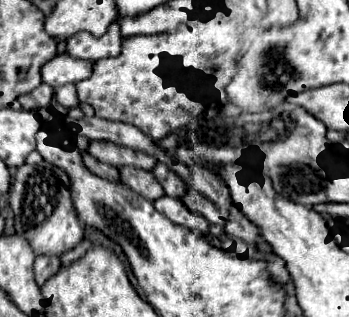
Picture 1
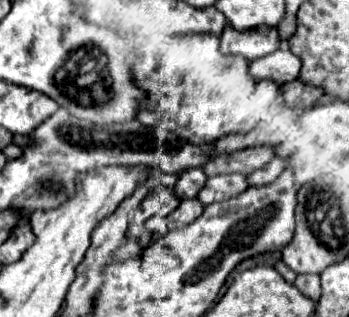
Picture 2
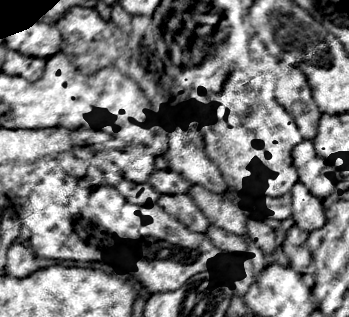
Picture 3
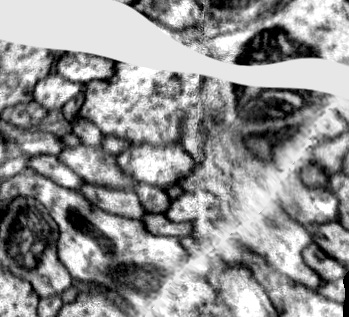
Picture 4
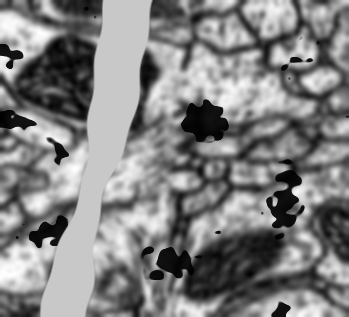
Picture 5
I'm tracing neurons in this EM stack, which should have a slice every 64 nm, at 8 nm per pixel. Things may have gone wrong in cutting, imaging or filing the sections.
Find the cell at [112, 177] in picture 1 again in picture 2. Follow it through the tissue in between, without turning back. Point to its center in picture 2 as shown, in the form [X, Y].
[258, 178]

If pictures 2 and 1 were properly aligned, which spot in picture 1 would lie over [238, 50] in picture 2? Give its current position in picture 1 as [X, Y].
[101, 55]

